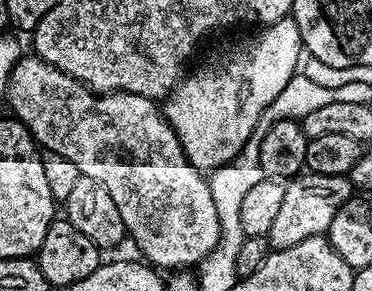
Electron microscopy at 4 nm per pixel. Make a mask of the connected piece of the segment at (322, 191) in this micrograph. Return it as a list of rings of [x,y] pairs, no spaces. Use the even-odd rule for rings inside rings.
[[[304,172],[286,182],[285,199],[281,199],[281,207],[266,238],[271,242],[272,250],[293,247],[293,243],[301,243],[301,239],[322,237],[326,234],[329,223],[333,223],[333,215],[341,211],[341,207],[353,196],[350,176],[321,175]]]

